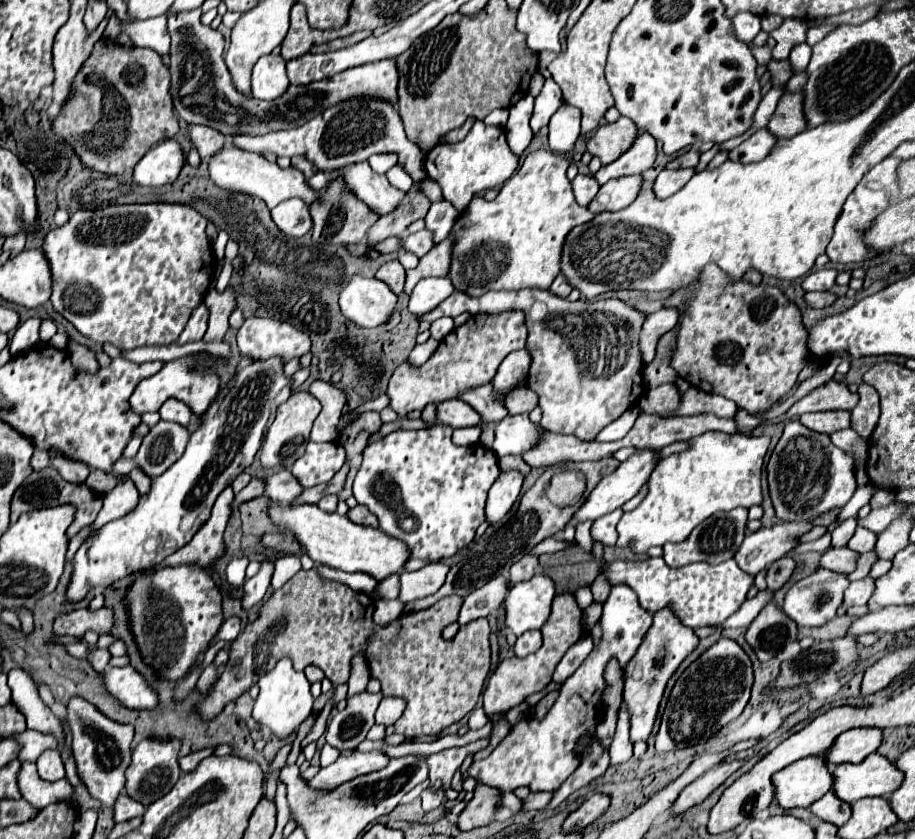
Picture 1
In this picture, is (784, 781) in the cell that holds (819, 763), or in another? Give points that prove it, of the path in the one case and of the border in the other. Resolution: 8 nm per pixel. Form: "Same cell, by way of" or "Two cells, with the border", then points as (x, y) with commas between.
Same cell, by way of (805, 784)

